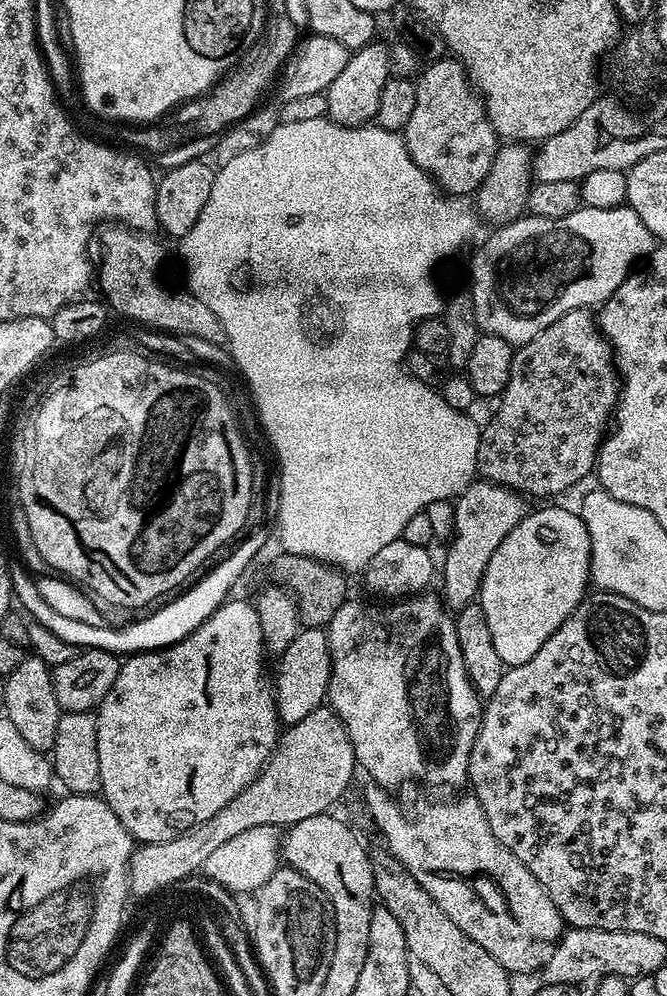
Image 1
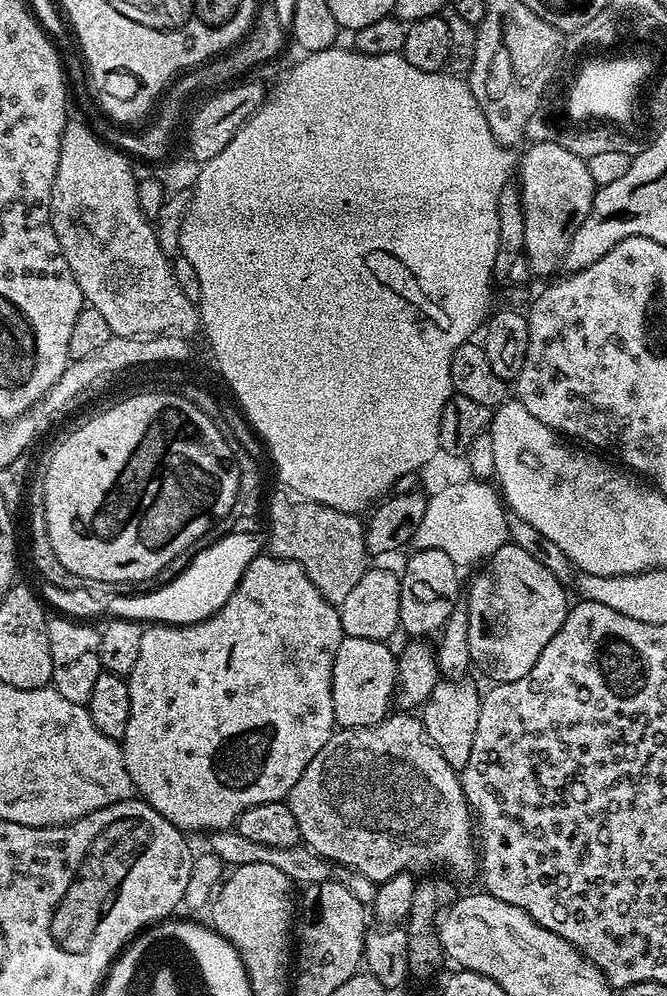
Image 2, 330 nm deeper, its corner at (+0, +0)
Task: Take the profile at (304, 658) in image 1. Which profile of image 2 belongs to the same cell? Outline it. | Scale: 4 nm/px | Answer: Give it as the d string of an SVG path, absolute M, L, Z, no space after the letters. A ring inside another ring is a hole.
M344 636L338 646L338 654L334 654L334 670L332 671L332 697L334 698L334 718L340 728L365 728L371 724L379 724L385 716L389 715L390 709L394 704L396 695L396 662L398 659L395 651L388 649L389 645L382 640L371 640L370 638L356 638Z

